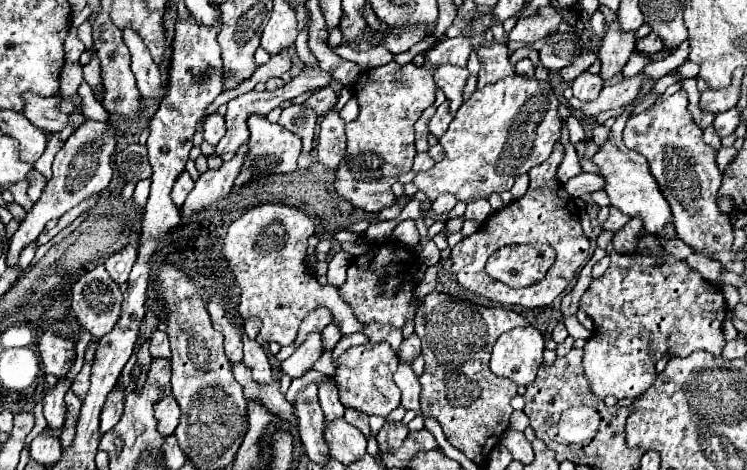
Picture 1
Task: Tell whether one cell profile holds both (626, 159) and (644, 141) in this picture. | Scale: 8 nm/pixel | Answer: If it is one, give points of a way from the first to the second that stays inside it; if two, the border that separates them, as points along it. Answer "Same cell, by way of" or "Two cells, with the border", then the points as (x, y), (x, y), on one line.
Two cells, with the border (631, 117), (626, 122), (623, 131), (624, 144), (626, 148), (636, 151), (646, 158), (650, 172), (656, 178), (656, 182), (659, 183)

